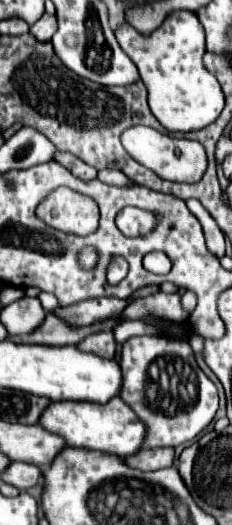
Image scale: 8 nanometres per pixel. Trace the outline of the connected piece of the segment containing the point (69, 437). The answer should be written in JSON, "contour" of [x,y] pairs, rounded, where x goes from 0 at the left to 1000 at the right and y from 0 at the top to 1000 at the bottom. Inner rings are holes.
{"contour":[[[522,756],[478,760],[453,771],[375,764],[246,764],[185,783],[168,802],[203,821],[263,829],[280,844],[297,844],[297,851],[435,859],[504,870],[556,870],[599,863],[634,832],[625,806],[599,802],[591,787]]]}

